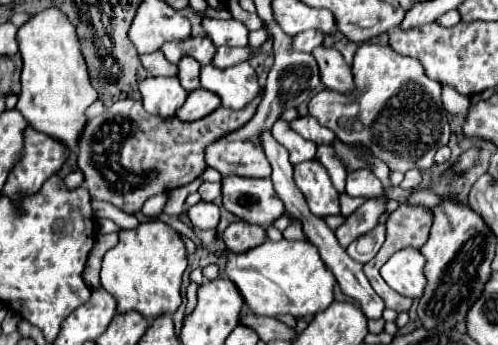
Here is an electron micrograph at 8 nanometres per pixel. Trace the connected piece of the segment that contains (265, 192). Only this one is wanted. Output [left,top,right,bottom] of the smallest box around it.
[222,176,284,226]

